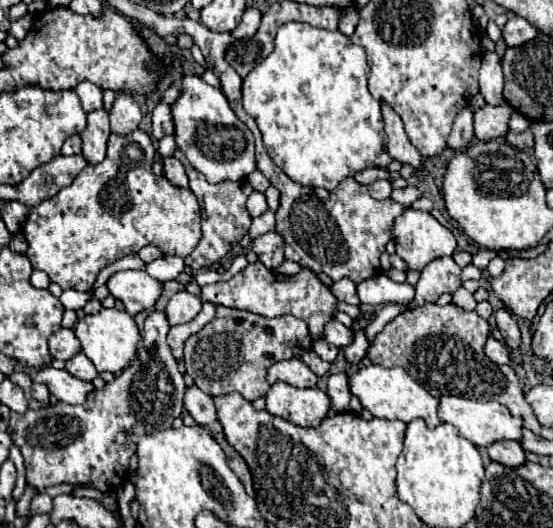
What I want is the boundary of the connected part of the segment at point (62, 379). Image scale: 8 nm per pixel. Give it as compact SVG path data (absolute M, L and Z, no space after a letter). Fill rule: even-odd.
M51 365L41 367L37 371L31 371L31 379L37 383L45 383L49 387L49 391L65 403L77 405L77 403L85 403L87 395L95 389L93 383L81 381L77 377L73 377L71 373L67 373L65 369L55 369Z

